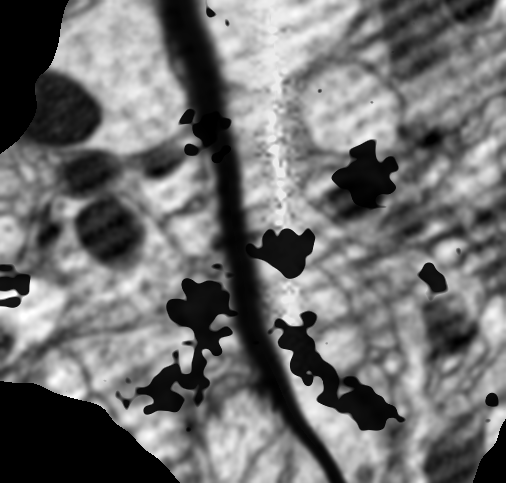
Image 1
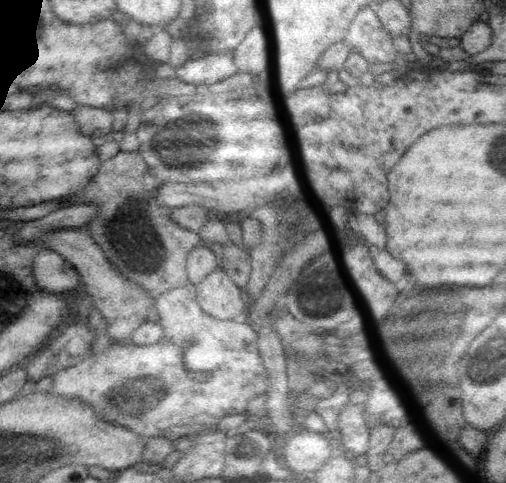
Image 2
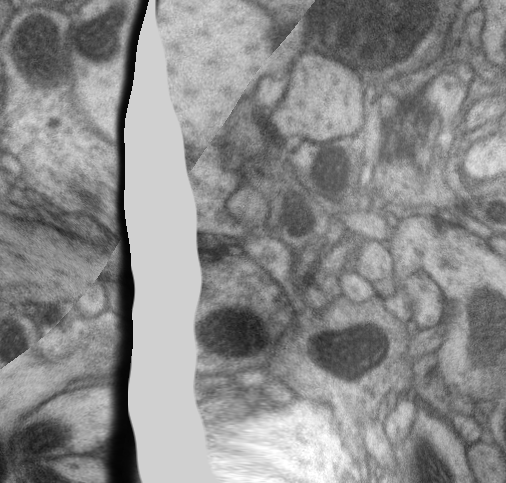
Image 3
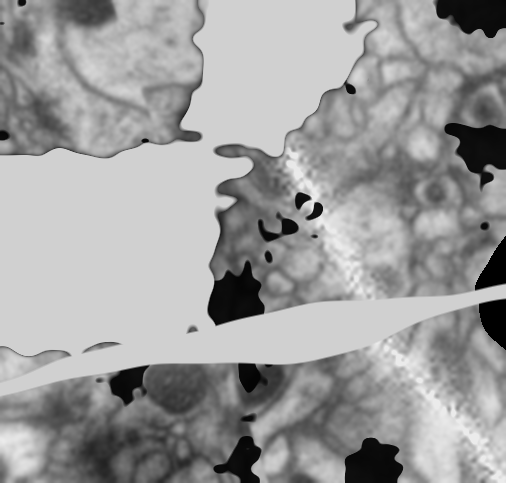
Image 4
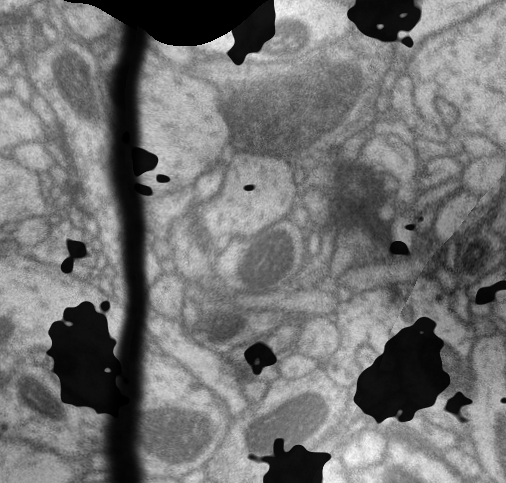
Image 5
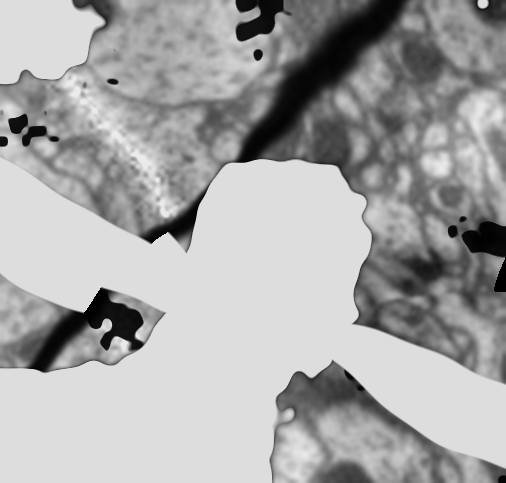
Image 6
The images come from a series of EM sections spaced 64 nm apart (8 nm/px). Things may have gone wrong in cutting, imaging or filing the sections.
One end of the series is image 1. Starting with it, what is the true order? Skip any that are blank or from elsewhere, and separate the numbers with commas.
1, 6, 4, 2, 5, 3

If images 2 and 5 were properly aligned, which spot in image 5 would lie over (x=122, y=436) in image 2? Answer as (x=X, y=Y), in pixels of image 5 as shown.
(x=476, y=359)

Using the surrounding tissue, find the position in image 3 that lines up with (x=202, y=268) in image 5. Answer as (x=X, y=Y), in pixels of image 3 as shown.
(x=283, y=164)

